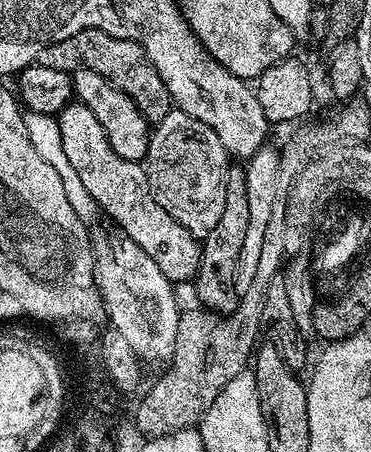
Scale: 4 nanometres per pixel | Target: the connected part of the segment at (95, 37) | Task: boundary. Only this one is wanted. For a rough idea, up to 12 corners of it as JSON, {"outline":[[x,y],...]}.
{"outline":[[97,27],[47,52],[60,71],[89,67],[149,124],[174,104],[148,54]]}

